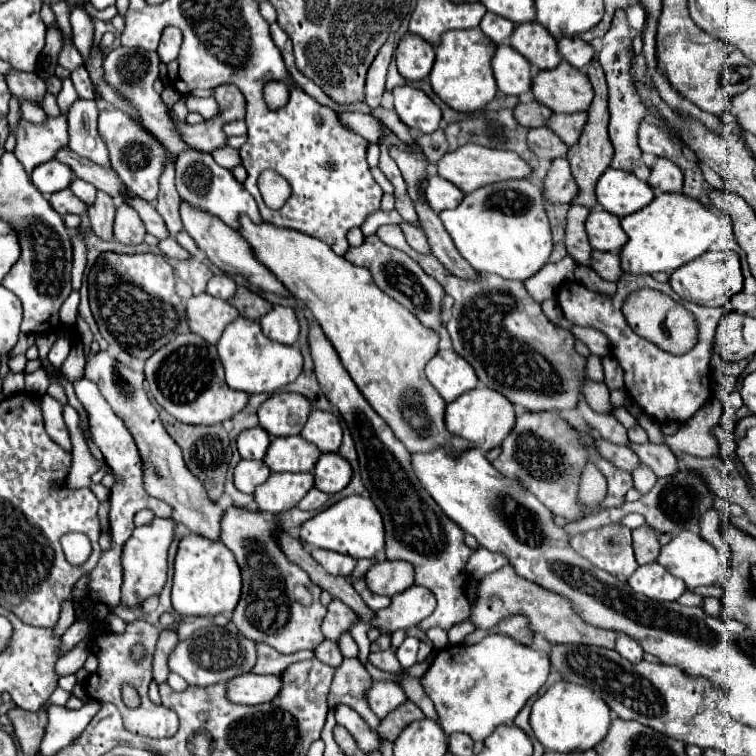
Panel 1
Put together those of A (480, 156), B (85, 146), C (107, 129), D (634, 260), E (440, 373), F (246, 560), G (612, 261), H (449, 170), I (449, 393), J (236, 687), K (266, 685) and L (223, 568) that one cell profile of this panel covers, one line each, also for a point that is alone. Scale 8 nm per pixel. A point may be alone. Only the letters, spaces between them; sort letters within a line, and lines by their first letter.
A H
B
C
D
E I
F
G
J K
L

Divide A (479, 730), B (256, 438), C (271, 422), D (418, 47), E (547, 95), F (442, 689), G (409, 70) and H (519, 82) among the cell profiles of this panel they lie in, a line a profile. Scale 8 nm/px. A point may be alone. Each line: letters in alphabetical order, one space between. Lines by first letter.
A F
B
C
D G
E
H

